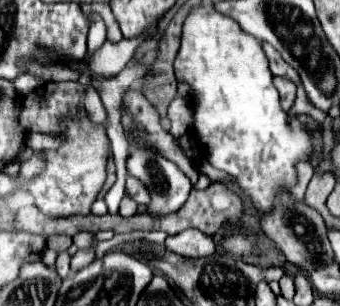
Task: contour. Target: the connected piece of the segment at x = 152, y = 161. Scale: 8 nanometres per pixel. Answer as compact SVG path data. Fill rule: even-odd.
M129 138L129 156L127 156L127 172L141 180L141 184L149 190L149 204L147 204L147 214L157 214L157 216L167 216L177 212L189 198L189 192L193 188L191 180L179 170L179 166L171 160L167 160L151 142L145 140L133 140Z

